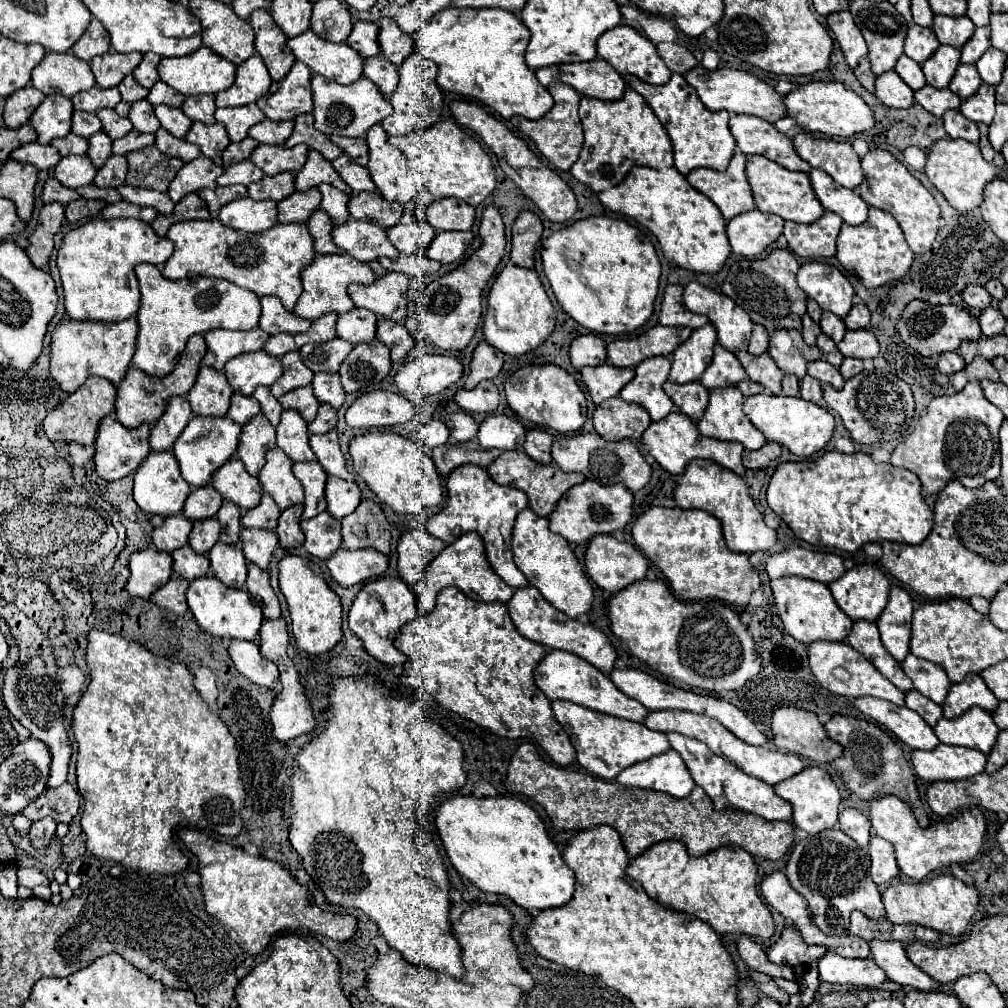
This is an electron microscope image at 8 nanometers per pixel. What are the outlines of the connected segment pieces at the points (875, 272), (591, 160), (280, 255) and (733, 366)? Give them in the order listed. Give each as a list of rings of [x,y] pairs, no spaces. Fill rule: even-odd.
[[[870,208],[870,216],[864,224],[842,224],[842,230],[838,234],[836,258],[846,272],[854,272],[860,278],[864,288],[878,288],[886,282],[902,278],[914,260],[914,252],[908,248],[898,222],[888,212]]]
[[[626,88],[624,96],[614,102],[584,96],[580,100],[580,118],[584,128],[584,146],[570,172],[578,182],[586,184],[594,192],[618,186],[634,166],[648,166],[654,170],[674,166],[670,136],[636,90]]]
[[[186,220],[176,222],[168,230],[174,242],[174,254],[162,266],[162,274],[170,280],[182,280],[188,274],[202,274],[228,280],[240,288],[262,296],[276,296],[286,310],[294,310],[302,294],[302,268],[316,258],[312,236],[306,224],[276,224],[260,234],[246,234],[226,228],[220,220]]]
[[[714,346],[714,358],[710,366],[704,370],[700,382],[708,388],[722,388],[722,386],[736,386],[738,382],[746,380],[748,374],[744,374],[744,368],[740,366],[740,360],[734,358],[730,350],[724,350],[722,346]]]

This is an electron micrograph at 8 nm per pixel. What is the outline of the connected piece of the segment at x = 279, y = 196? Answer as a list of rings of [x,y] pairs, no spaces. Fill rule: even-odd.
[[[282,172],[276,176],[264,176],[260,182],[248,186],[248,194],[254,200],[284,200],[294,192],[294,174]]]

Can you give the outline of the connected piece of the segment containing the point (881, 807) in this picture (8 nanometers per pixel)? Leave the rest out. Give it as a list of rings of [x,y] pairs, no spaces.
[[[896,796],[872,800],[870,822],[876,834],[888,840],[896,848],[896,860],[898,860],[900,872],[904,872],[908,878],[916,882],[924,880],[928,874],[944,866],[972,862],[980,854],[984,836],[986,836],[986,818],[980,812],[980,808],[968,808],[950,822],[938,822],[928,828],[922,828],[914,818],[910,806]]]

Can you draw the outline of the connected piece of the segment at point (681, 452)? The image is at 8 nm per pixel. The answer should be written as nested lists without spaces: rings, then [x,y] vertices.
[[[670,412],[666,418],[652,422],[648,426],[648,430],[642,434],[642,444],[648,448],[648,452],[656,458],[656,462],[668,470],[670,474],[684,474],[686,466],[694,460],[694,458],[704,458],[704,460],[712,460],[740,476],[746,474],[746,468],[742,466],[742,452],[744,448],[740,446],[740,442],[722,442],[722,440],[712,440],[706,438],[698,432],[696,424],[682,412]]]

